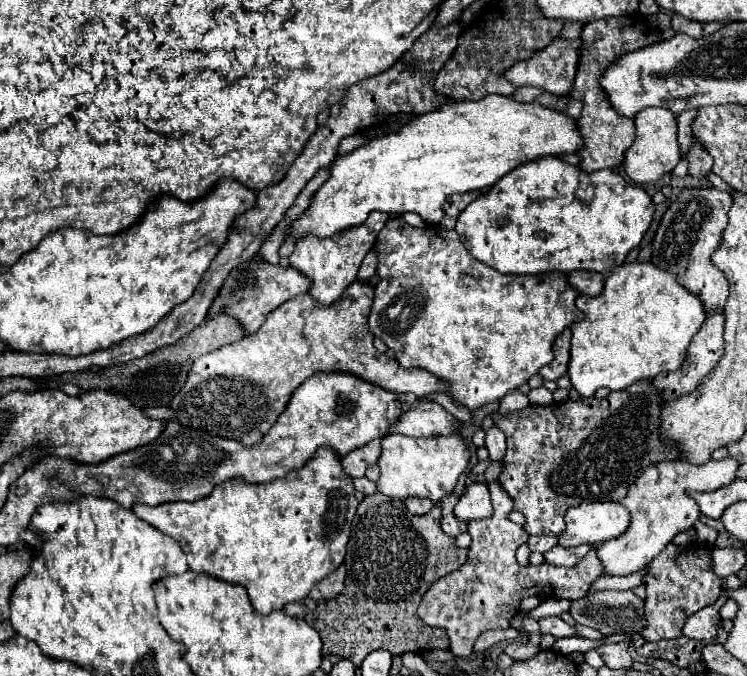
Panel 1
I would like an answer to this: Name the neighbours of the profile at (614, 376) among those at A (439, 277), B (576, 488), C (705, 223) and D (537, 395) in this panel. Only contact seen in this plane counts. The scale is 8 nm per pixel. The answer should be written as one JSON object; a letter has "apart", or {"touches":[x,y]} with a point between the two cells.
{"A":{"touches":[577,310]},"B":{"touches":[632,384]},"C":{"touches":[680,284]},"D":"apart"}

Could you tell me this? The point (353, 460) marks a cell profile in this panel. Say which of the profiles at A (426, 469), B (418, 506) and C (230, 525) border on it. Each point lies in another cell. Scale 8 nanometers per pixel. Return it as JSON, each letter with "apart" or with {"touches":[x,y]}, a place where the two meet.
{"A":{"touches":[380,451]},"B":"apart","C":{"touches":[343,471]}}

